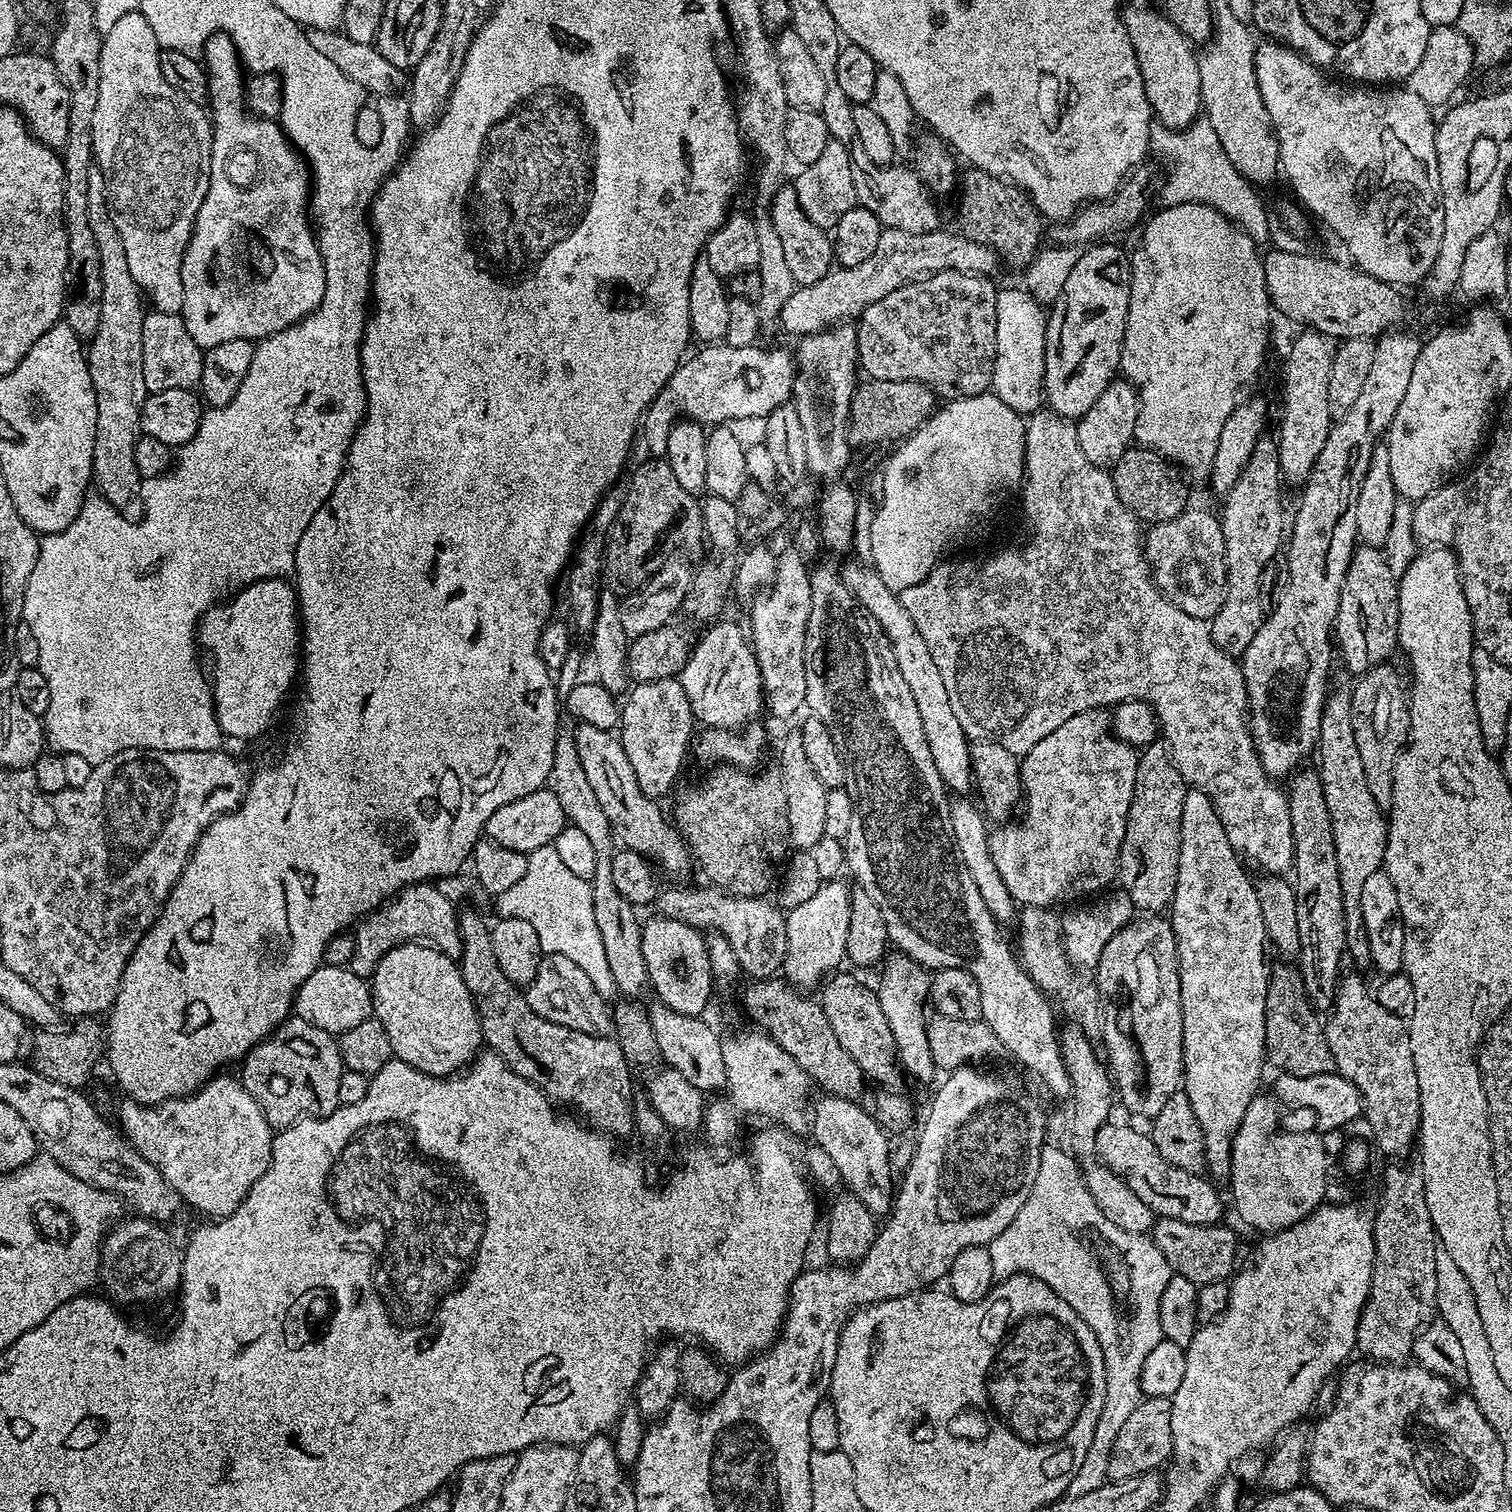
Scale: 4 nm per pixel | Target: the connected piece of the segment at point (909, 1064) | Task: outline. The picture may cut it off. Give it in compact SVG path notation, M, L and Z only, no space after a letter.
M889 955L879 969L881 972L878 995L882 1014L886 1014L886 1022L890 1022L890 1034L894 1034L896 1059L901 1069L907 1075L909 1072L916 1080L928 1080L938 1072L934 1058L930 1054L928 1020L926 1015L924 1016L924 1003L929 1003L930 1000L932 976L929 969L923 968L921 964L914 962L909 956L895 955Z

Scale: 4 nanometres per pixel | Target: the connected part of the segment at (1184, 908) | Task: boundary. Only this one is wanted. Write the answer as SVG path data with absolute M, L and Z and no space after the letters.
M1185 791L1178 846L1178 878L1170 905L1170 923L1180 967L1184 1043L1182 1091L1186 1098L1190 1098L1194 1118L1200 1127L1204 1168L1213 1181L1232 1175L1232 1136L1242 1118L1246 1118L1250 1102L1258 1094L1259 1088L1256 1087L1260 1084L1260 1067L1266 1064L1264 1039L1270 945L1266 926L1262 922L1262 906L1256 884L1244 873L1243 866L1241 857L1230 846L1230 838L1214 810L1214 802L1210 802L1205 792Z

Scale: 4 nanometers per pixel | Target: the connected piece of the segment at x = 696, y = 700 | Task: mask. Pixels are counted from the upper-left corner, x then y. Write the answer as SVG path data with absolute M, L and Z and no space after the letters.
M721 618L711 625L704 641L693 647L686 666L679 674L682 690L690 702L690 710L701 725L709 728L739 730L755 721L760 708L765 707L766 695L756 653L749 637L729 618Z

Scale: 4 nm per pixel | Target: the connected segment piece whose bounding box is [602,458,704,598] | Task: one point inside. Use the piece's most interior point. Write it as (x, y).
(655, 500)

